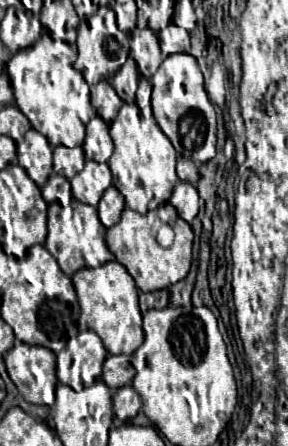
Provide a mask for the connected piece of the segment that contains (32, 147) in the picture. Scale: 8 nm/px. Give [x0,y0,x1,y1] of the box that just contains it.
[17,129,53,187]

